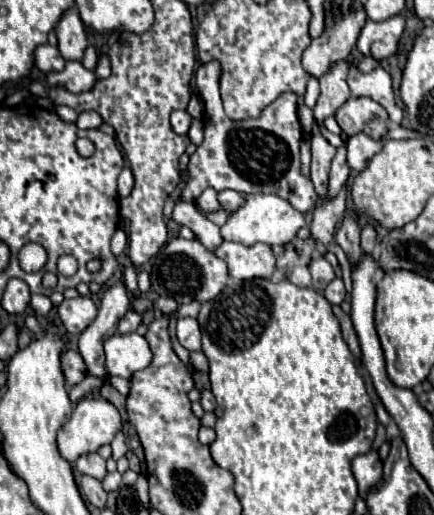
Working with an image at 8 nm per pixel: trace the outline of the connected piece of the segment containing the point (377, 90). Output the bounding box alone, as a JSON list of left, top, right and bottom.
[347,64,404,125]

